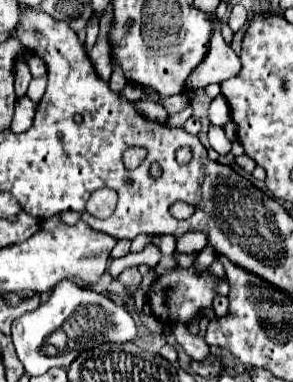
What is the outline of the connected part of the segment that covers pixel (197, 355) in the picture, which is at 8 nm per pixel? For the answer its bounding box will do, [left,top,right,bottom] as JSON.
[174,319,210,361]

